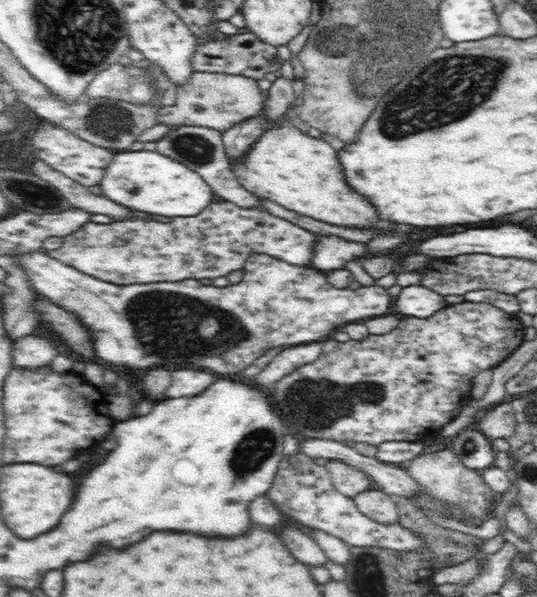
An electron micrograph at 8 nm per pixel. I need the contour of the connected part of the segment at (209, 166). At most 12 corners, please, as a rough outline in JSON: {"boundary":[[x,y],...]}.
{"boundary":[[171,128],[156,151],[184,163],[213,195],[264,209],[230,171],[222,132]]}

